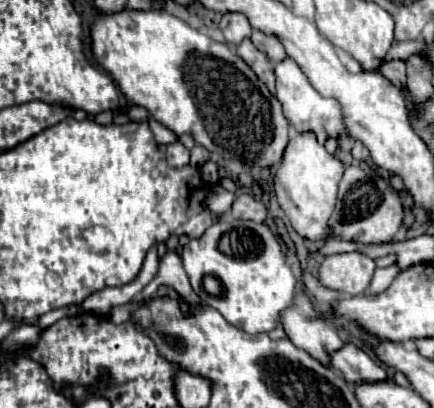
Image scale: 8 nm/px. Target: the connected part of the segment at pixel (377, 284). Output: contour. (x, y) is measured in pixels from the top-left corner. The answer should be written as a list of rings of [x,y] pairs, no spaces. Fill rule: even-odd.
[[[389,266],[389,268],[377,268],[373,274],[373,280],[369,284],[369,294],[379,294],[383,292],[399,274],[399,266]]]

